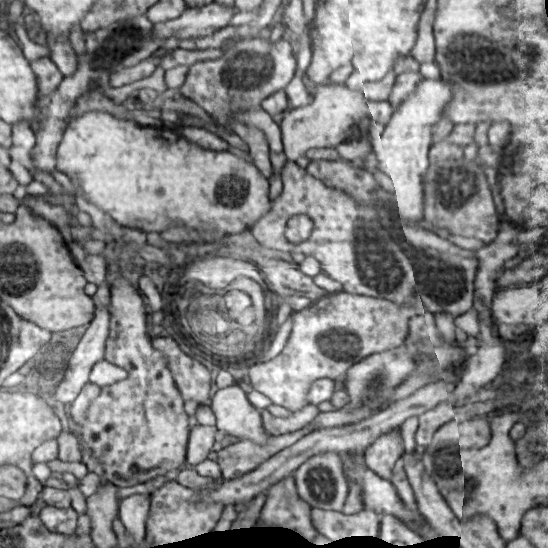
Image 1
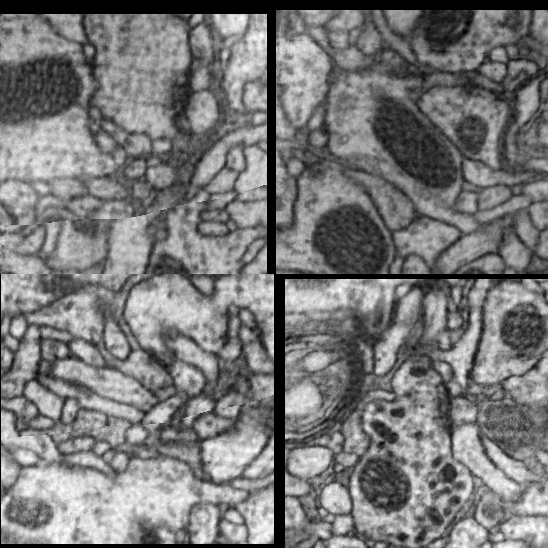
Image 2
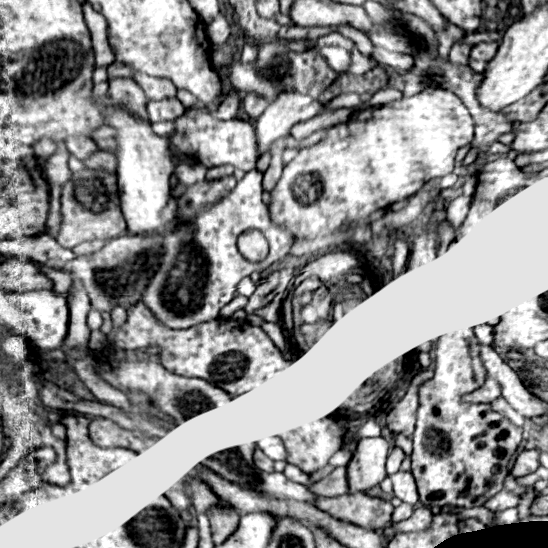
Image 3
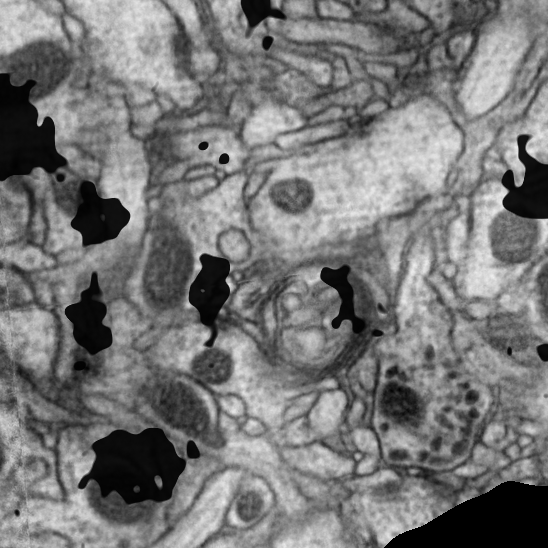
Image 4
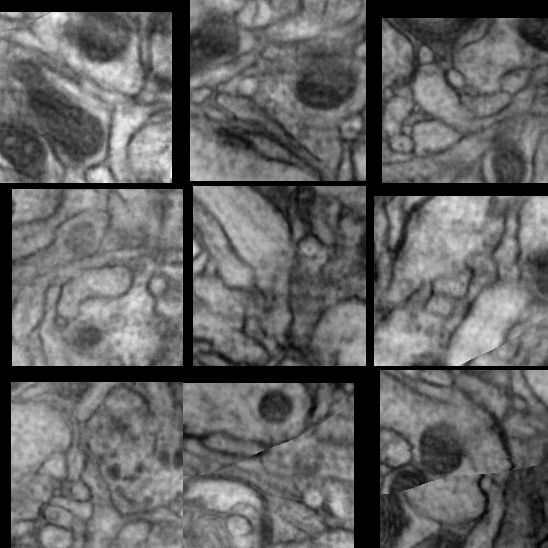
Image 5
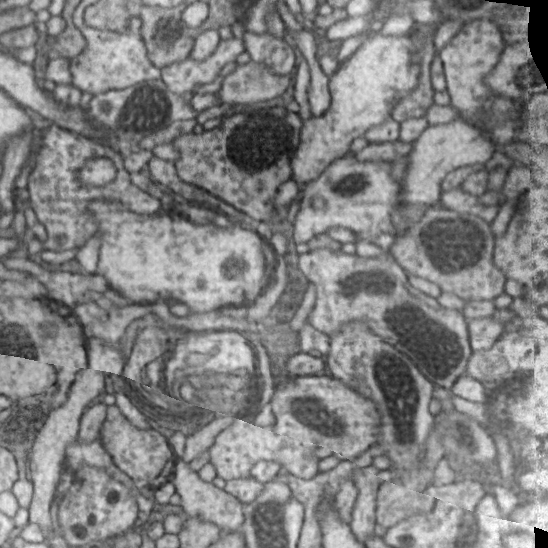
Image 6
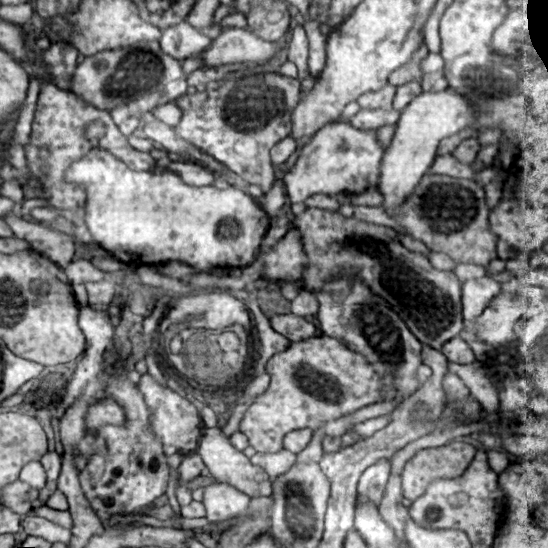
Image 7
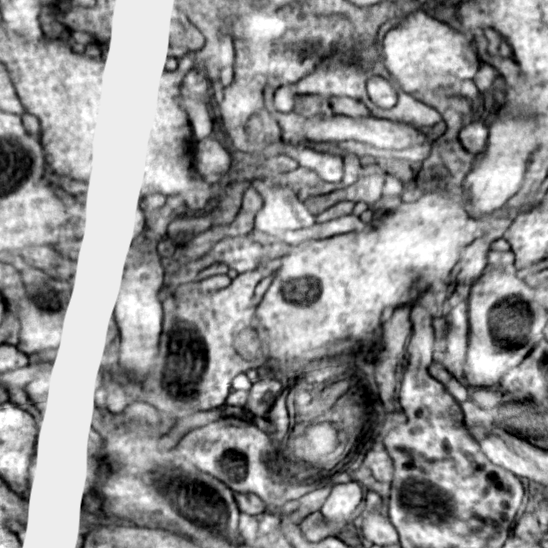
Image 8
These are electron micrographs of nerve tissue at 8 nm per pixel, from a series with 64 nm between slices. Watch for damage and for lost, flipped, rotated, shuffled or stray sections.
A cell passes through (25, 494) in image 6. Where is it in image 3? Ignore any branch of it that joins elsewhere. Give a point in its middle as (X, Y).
(528, 462)

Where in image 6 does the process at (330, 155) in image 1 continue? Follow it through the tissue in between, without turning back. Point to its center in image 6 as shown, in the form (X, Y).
(322, 241)

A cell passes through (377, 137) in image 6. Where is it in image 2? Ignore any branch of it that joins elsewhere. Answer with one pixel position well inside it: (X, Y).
(138, 144)

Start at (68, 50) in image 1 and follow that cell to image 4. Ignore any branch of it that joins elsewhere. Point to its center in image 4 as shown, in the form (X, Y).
(437, 57)

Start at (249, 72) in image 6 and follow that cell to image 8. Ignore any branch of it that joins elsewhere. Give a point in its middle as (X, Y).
(387, 135)

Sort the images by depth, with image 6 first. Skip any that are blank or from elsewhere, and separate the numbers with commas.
6, 7, 5, 1, 3, 4, 8, 2

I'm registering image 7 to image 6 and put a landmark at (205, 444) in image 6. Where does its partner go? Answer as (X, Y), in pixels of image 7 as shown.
(234, 414)

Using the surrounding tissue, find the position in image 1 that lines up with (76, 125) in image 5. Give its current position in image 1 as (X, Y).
(438, 276)

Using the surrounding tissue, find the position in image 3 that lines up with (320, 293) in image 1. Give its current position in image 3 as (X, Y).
(241, 314)

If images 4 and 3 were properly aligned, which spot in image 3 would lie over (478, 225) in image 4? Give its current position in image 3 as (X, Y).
(480, 201)

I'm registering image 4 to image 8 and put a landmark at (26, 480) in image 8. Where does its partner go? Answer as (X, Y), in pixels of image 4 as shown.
(52, 381)

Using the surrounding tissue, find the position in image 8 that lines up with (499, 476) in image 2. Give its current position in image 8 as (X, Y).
(543, 471)

